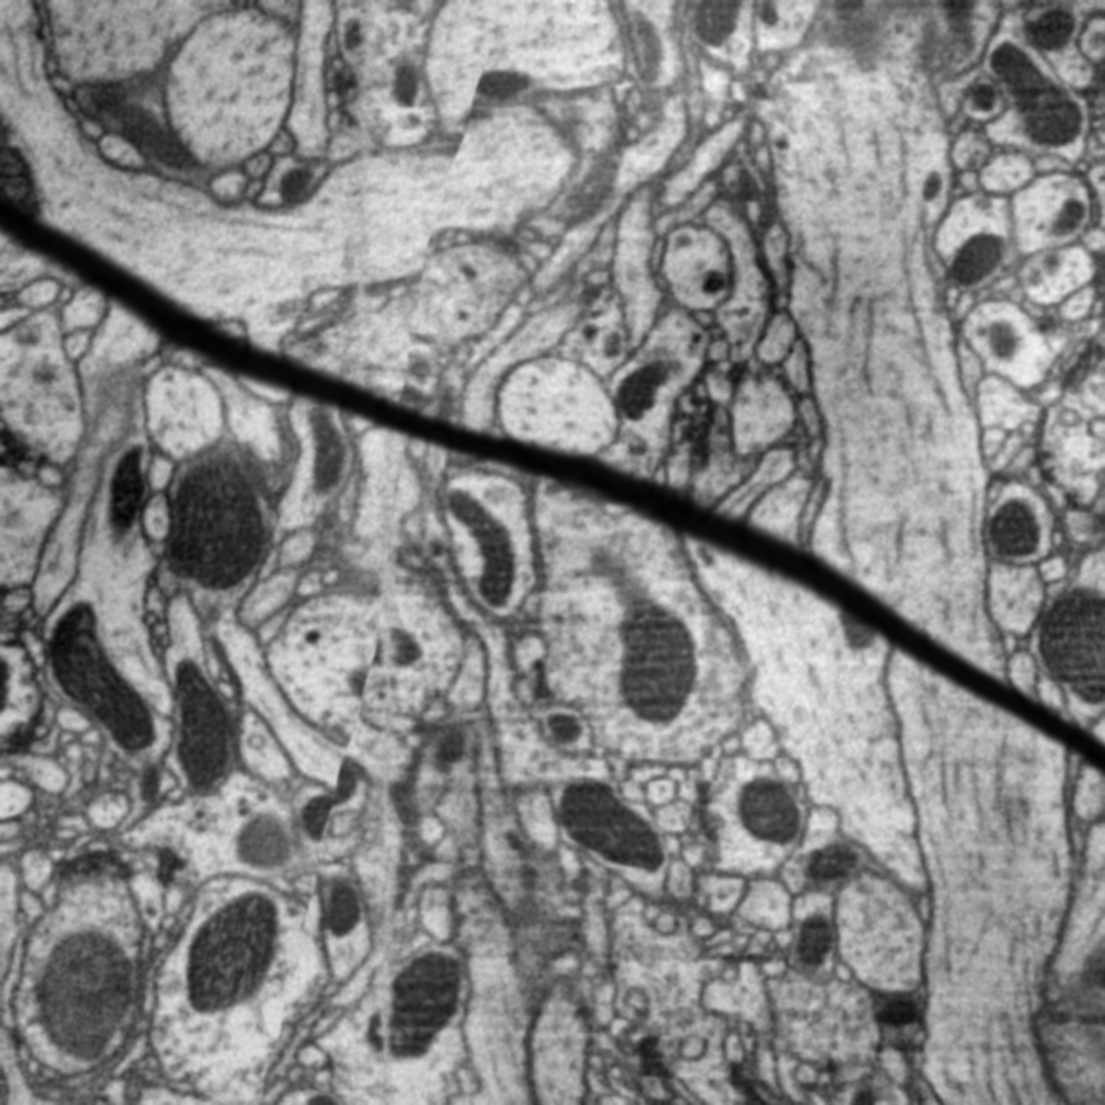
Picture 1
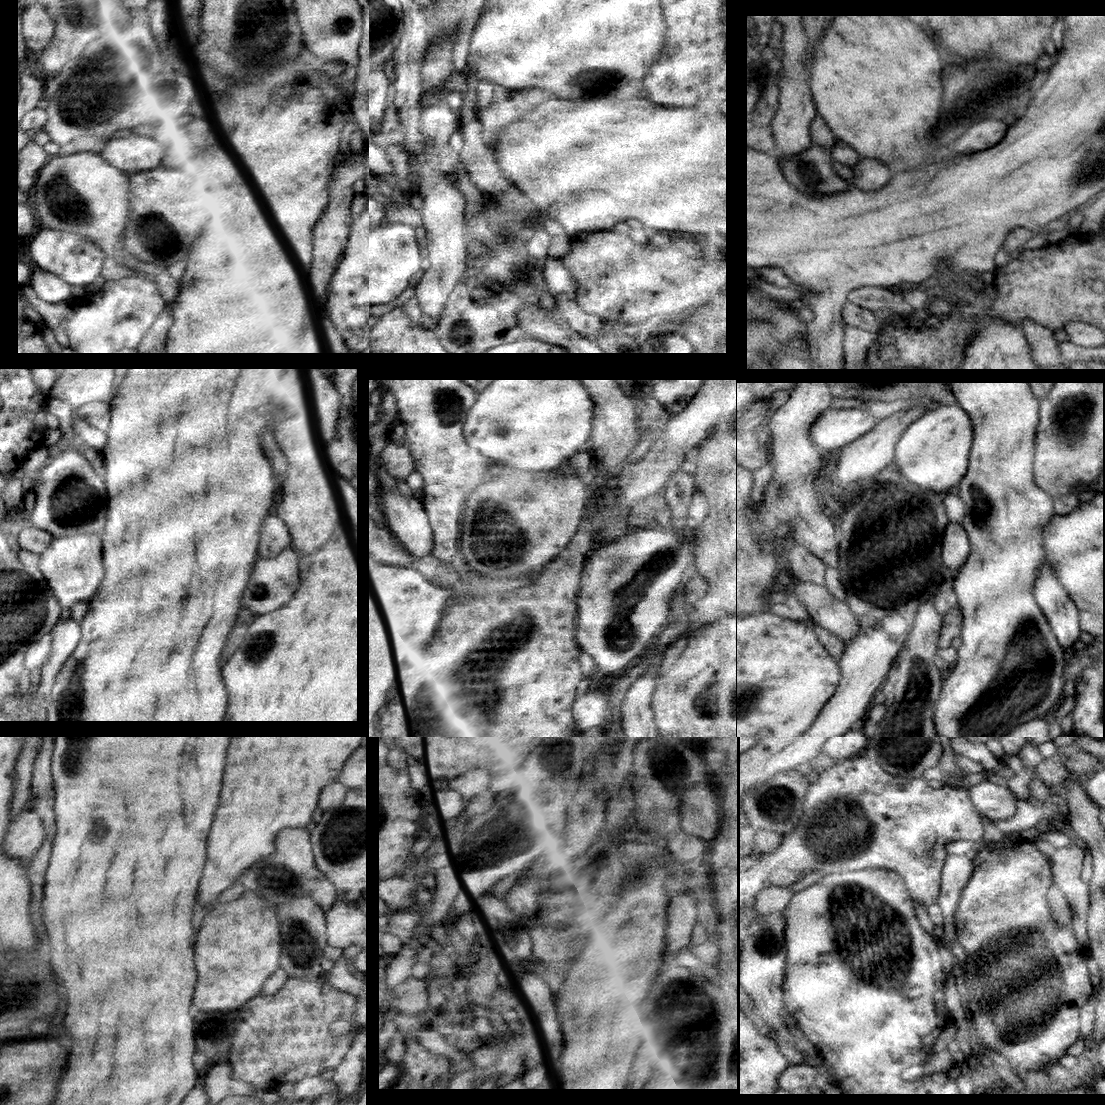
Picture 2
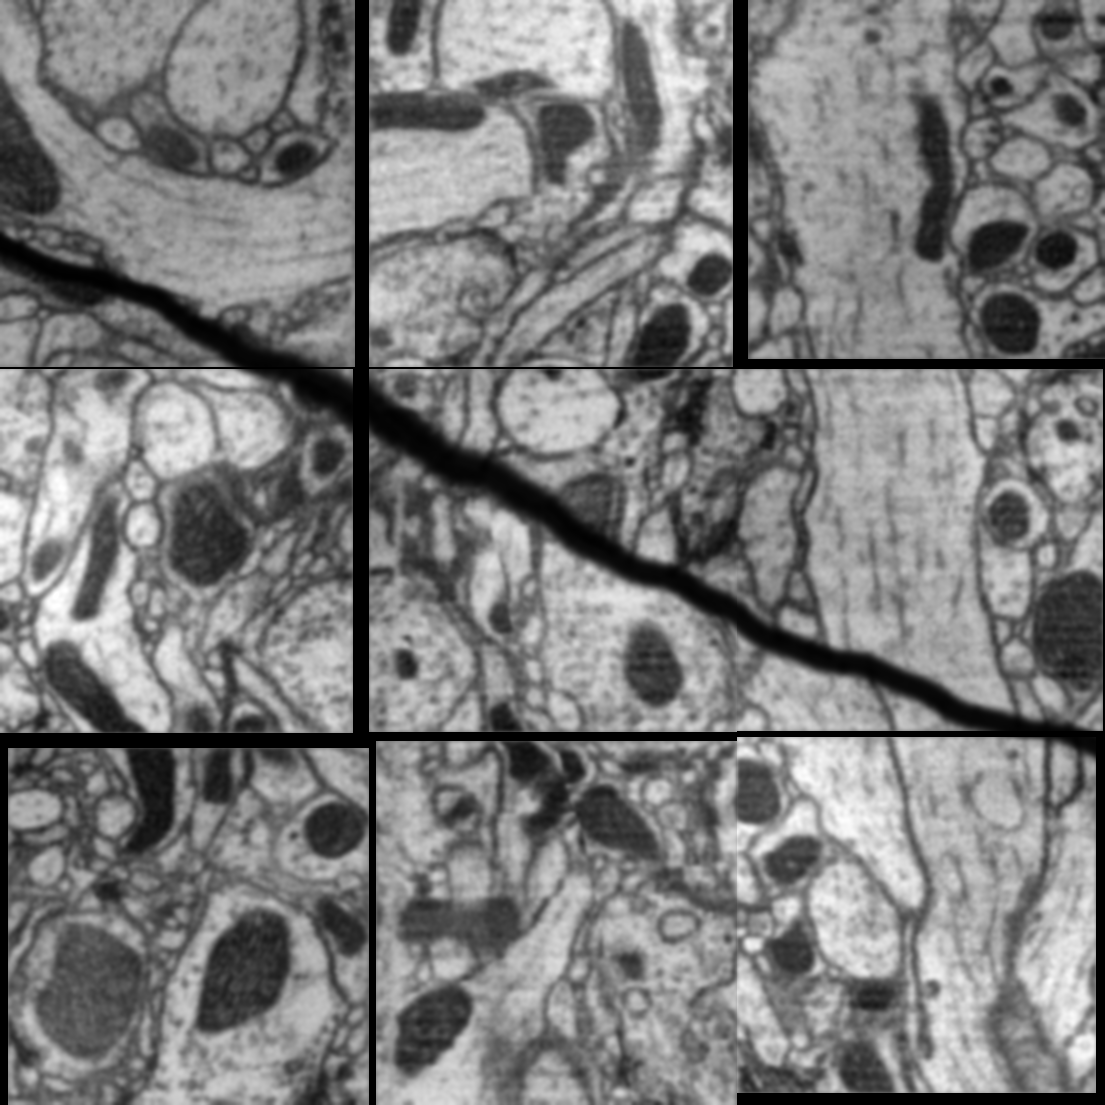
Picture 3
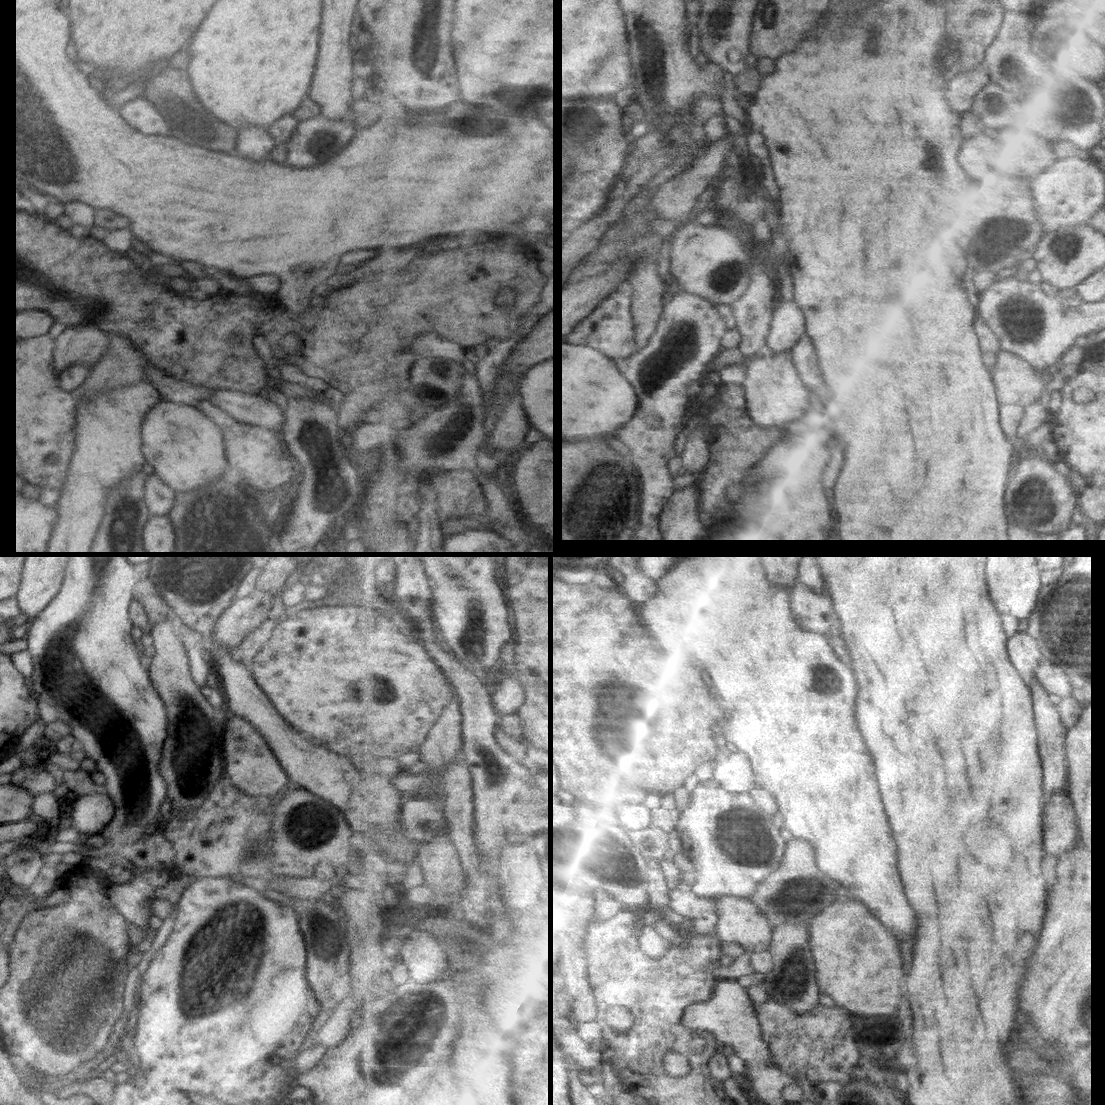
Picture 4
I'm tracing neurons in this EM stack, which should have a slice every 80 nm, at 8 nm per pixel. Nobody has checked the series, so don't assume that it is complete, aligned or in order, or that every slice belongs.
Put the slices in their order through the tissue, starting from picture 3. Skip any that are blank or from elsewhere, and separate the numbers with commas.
3, 4, 1, 2

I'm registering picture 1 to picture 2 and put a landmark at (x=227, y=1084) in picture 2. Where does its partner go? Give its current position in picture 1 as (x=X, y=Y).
(x=888, y=1069)

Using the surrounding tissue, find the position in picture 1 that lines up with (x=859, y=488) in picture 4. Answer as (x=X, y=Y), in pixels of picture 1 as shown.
(x=832, y=530)

